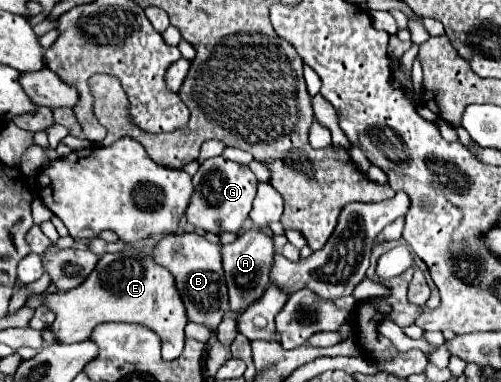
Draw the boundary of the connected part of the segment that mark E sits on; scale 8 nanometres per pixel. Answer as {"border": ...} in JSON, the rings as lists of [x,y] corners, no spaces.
{"border":[[[149,248],[105,254],[99,258],[95,270],[89,274],[89,278],[85,278],[81,286],[65,292],[31,292],[31,296],[39,296],[43,300],[43,306],[47,306],[57,316],[51,324],[51,330],[63,344],[87,340],[89,332],[101,322],[131,322],[159,334],[163,342],[161,356],[165,360],[173,360],[183,352],[183,328],[187,324],[185,308],[175,290],[173,276],[163,266],[153,262]]]}

